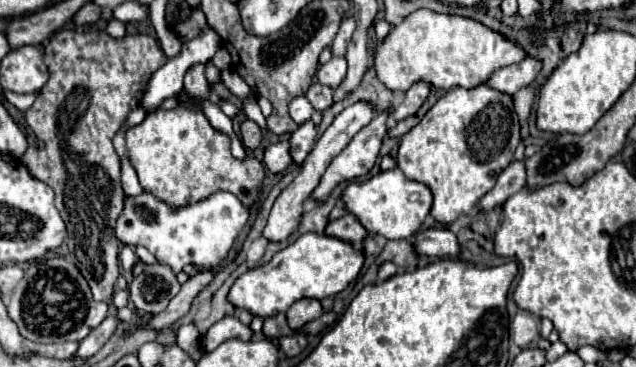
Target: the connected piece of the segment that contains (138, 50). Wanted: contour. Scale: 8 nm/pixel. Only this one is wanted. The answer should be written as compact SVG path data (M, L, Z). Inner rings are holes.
M60 30L52 36L52 40L48 42L46 50L44 50L44 62L48 66L48 72L50 72L50 80L46 82L46 86L40 90L36 102L26 110L26 124L34 130L34 134L44 142L44 150L38 150L26 158L34 158L34 160L22 160L28 168L30 168L30 174L46 184L50 184L50 188L54 188L56 192L56 208L60 210L64 222L66 222L66 228L68 228L68 238L66 238L66 244L68 244L68 250L74 252L74 256L78 258L80 262L80 272L82 276L86 278L86 282L90 284L92 288L92 294L94 294L94 300L102 300L102 302L110 302L112 294L114 294L114 284L116 284L116 278L120 274L120 260L118 260L118 250L120 250L120 242L114 234L114 228L116 228L116 220L118 216L122 214L124 210L124 200L126 200L126 194L122 190L122 182L120 182L120 156L116 154L114 146L112 146L112 138L116 136L116 132L124 126L128 114L140 106L140 100L142 100L142 94L144 94L144 88L148 84L148 78L162 66L166 64L166 54L162 52L162 48L158 46L158 42L150 36L144 36L144 34L138 34L138 36L126 36L124 40L114 40L110 38L104 30L90 30L90 32L76 32L76 30ZM60 128L70 128L70 132L64 136L64 140L60 140Z

